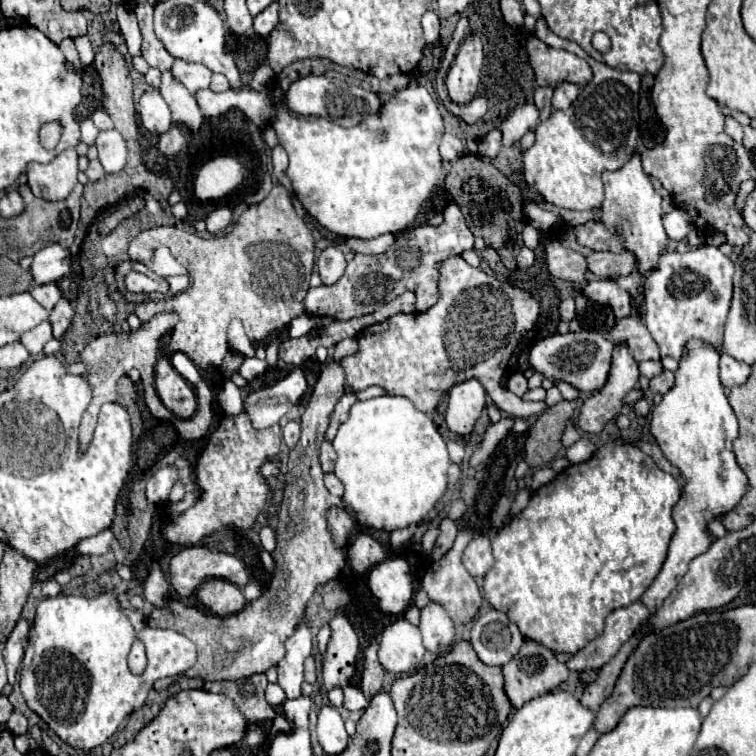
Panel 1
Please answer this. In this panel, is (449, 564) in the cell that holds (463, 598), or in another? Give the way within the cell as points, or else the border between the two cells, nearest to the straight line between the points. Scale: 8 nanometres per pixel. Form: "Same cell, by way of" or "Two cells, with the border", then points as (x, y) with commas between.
Same cell, by way of (456, 582)

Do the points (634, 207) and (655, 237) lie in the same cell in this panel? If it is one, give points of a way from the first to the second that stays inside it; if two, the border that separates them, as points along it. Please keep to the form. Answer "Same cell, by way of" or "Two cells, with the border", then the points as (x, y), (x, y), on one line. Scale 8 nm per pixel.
Same cell, by way of (642, 222)

